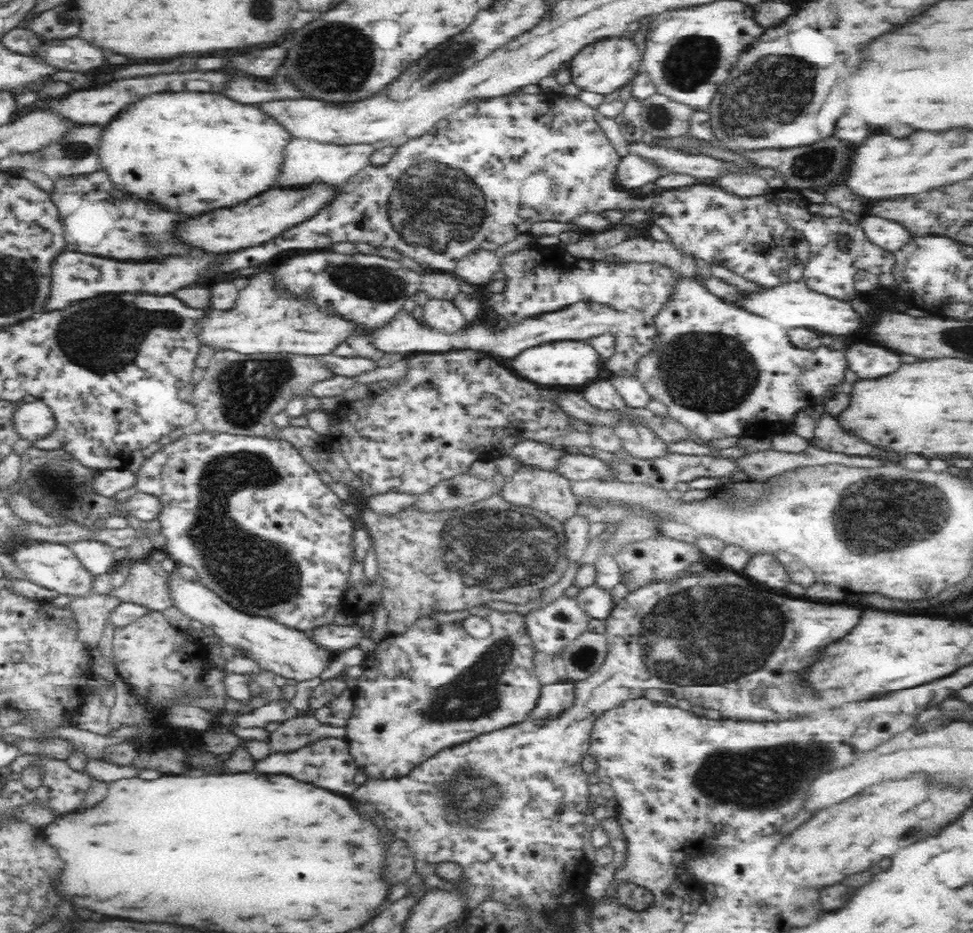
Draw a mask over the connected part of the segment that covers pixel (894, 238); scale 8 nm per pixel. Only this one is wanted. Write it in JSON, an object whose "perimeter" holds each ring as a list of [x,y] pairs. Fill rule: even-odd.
{"perimeter":[[[860,216],[856,220],[870,242],[892,254],[900,250],[912,237],[911,232],[896,221],[879,216]]]}

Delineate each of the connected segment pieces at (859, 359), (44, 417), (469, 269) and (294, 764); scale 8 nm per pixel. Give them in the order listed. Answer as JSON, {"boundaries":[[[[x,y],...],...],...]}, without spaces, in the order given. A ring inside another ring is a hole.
{"boundaries":[[[[854,344],[844,353],[847,366],[862,380],[884,378],[902,366],[902,360],[898,354],[870,344]]],[[[27,399],[14,412],[14,425],[21,436],[21,446],[44,438],[56,429],[56,415],[42,399]]],[[[476,250],[470,256],[457,262],[456,276],[472,284],[482,282],[497,283],[499,276],[500,252],[495,250]]],[[[322,738],[310,746],[304,746],[291,753],[271,752],[268,756],[254,761],[253,770],[266,774],[288,774],[296,780],[306,780],[322,788],[330,788],[334,792],[344,792],[344,794],[354,792],[361,783],[358,766],[349,752],[347,740],[338,738]]]]}

